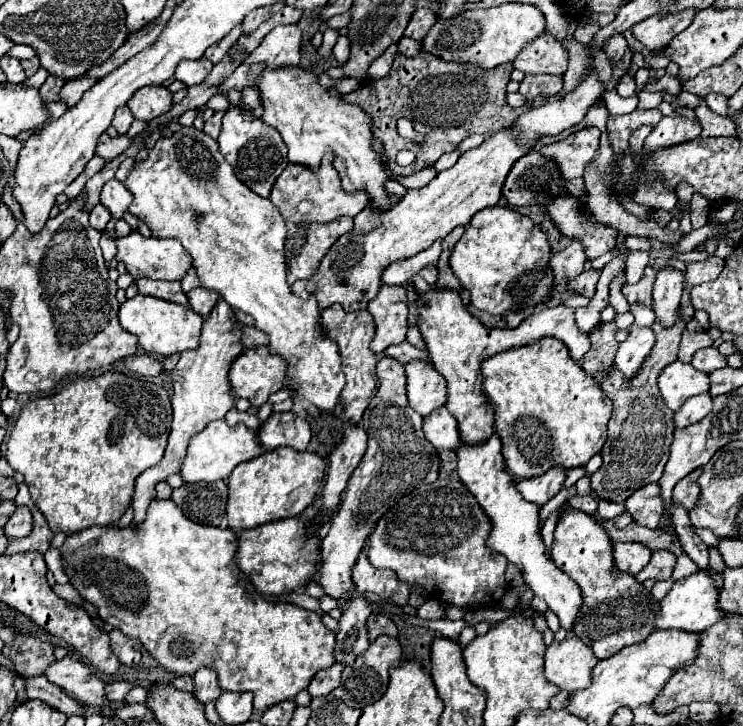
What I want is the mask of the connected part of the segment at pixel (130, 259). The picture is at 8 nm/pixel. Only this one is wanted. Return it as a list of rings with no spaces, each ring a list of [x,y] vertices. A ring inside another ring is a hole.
[[[131,231],[129,235],[117,239],[117,257],[115,259],[127,267],[127,273],[133,279],[149,277],[149,279],[163,279],[163,281],[173,281],[173,279],[179,281],[191,267],[191,257],[185,253],[185,247],[177,239],[143,237],[137,231]]]

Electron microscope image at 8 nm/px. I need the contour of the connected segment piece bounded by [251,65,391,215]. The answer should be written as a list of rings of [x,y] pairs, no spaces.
[[[255,65],[251,71],[255,75],[261,73],[257,83],[265,107],[261,119],[281,133],[289,149],[289,161],[317,171],[323,155],[333,153],[333,167],[341,177],[345,193],[365,191],[369,197],[369,209],[373,209],[375,215],[385,213],[391,207],[391,197],[385,191],[389,177],[381,153],[373,149],[373,119],[359,105],[347,103],[339,95],[331,97],[327,89],[317,83],[317,75],[305,69],[285,67],[279,71],[265,71],[261,65]]]

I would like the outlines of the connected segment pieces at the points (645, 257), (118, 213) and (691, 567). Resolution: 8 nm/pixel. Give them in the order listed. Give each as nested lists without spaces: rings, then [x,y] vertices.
[[[632,251],[627,258],[626,263],[626,280],[629,284],[637,283],[643,275],[645,267],[649,262],[649,252],[647,251]]]
[[[111,179],[103,185],[101,205],[105,205],[113,217],[123,217],[123,213],[131,205],[131,201],[133,201],[133,195],[121,181]]]
[[[683,553],[681,557],[677,557],[677,565],[675,565],[675,571],[673,571],[673,579],[681,579],[681,577],[685,577],[689,573],[695,573],[695,569],[697,569],[697,565],[691,561],[691,557]]]

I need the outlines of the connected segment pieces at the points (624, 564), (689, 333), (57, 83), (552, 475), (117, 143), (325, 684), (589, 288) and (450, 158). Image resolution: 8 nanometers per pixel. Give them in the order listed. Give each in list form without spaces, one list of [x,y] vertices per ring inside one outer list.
[[[611,541],[613,545],[613,561],[619,571],[629,575],[637,575],[651,559],[651,551],[641,543],[621,543]]]
[[[691,319],[683,331],[683,339],[681,339],[681,347],[679,347],[679,359],[683,363],[689,363],[691,357],[695,355],[695,351],[711,347],[713,339],[707,335],[707,331],[695,321]]]
[[[49,75],[47,81],[39,87],[39,93],[41,93],[43,101],[59,101],[59,89],[63,87],[63,83],[65,83],[63,79]]]
[[[560,466],[553,467],[549,473],[535,477],[533,481],[519,481],[517,491],[521,491],[525,501],[537,503],[543,507],[551,497],[559,493],[563,481],[566,478],[566,471]]]
[[[103,133],[103,135],[99,137],[99,141],[97,141],[95,155],[99,155],[99,157],[103,157],[103,159],[109,161],[109,159],[117,157],[119,153],[123,153],[129,145],[131,145],[131,139],[125,137],[125,135],[119,135],[119,137],[111,139],[107,133]]]
[[[333,663],[331,667],[319,671],[319,673],[311,679],[311,683],[309,683],[309,687],[307,687],[309,695],[311,695],[311,697],[329,695],[333,689],[339,687],[339,683],[341,683],[341,671],[343,671],[343,665],[339,665],[339,663]]]
[[[587,269],[587,271],[583,271],[579,277],[571,279],[567,285],[569,285],[569,289],[573,289],[573,291],[585,295],[585,297],[593,297],[595,285],[597,285],[597,281],[599,281],[599,275],[601,275],[599,269]]]
[[[455,149],[455,151],[451,151],[451,153],[447,153],[447,155],[443,155],[433,167],[437,169],[437,171],[445,171],[445,169],[449,169],[449,167],[453,167],[455,165],[455,161],[459,159],[459,149]]]

